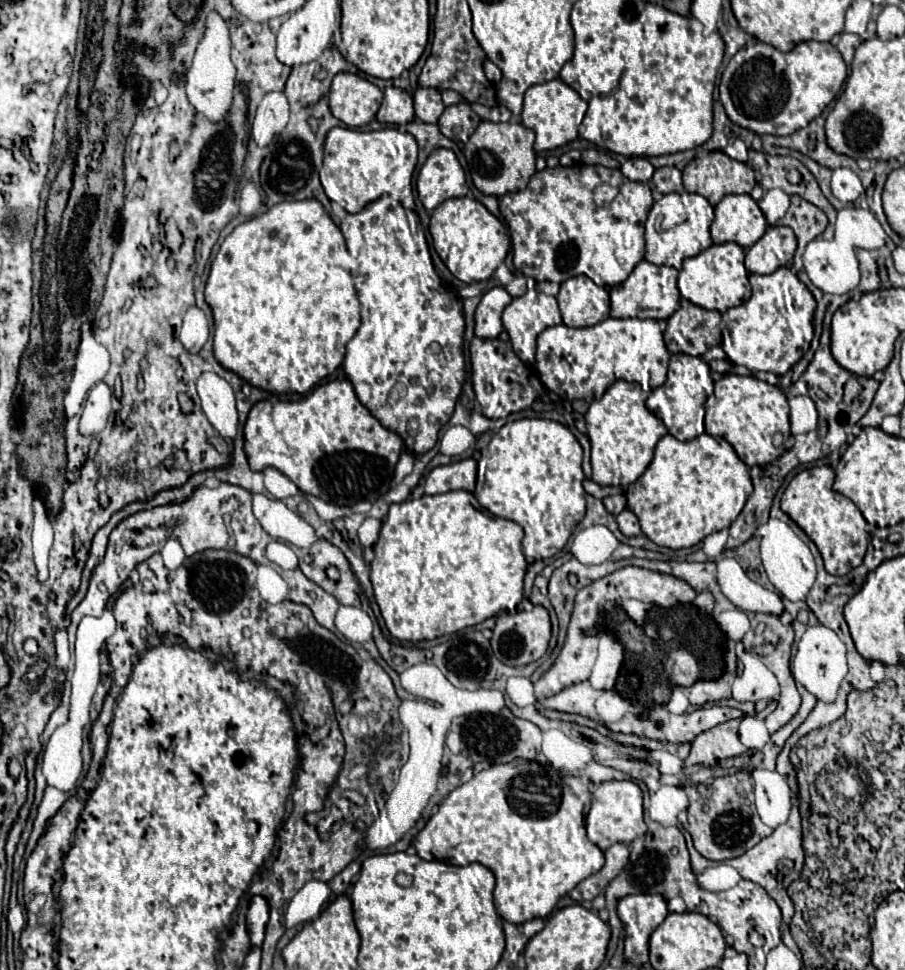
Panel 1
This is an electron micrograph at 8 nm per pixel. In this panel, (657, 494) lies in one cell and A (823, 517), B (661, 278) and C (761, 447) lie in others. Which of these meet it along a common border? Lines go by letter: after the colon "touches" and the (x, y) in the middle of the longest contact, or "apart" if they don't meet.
A: apart
B: apart
C: touches (731, 447)

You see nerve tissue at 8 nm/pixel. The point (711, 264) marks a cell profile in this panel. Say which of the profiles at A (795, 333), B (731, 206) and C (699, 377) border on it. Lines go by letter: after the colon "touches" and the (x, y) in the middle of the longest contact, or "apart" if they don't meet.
A: touches (745, 300)
B: touches (731, 241)
C: apart

